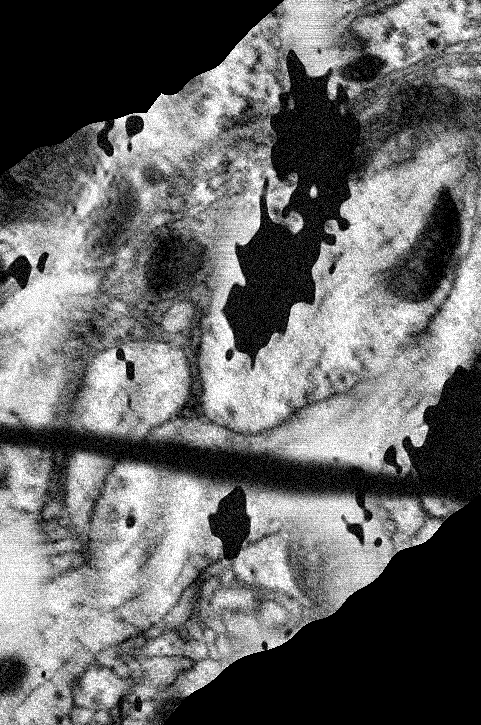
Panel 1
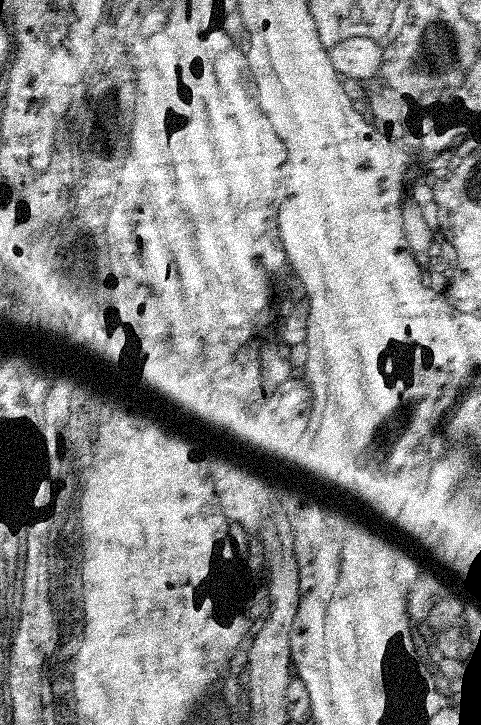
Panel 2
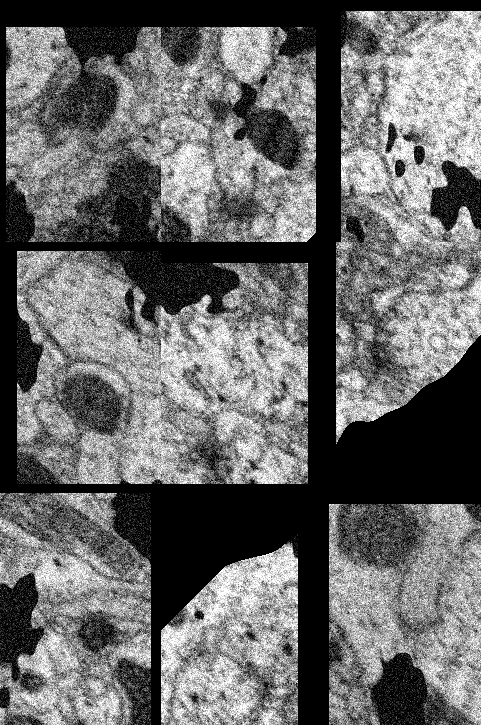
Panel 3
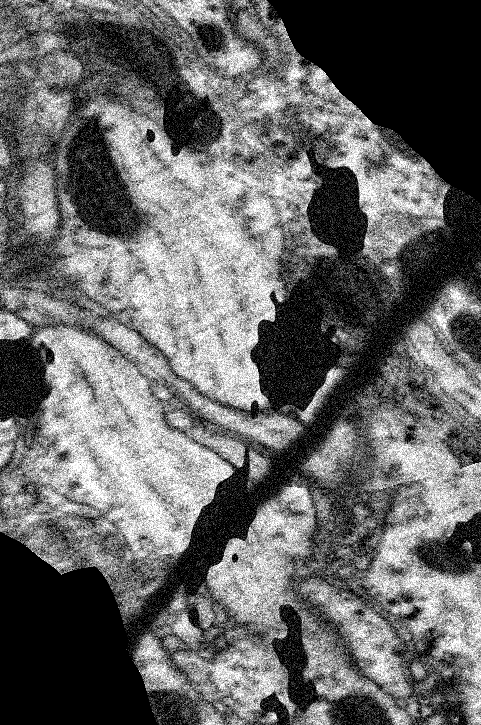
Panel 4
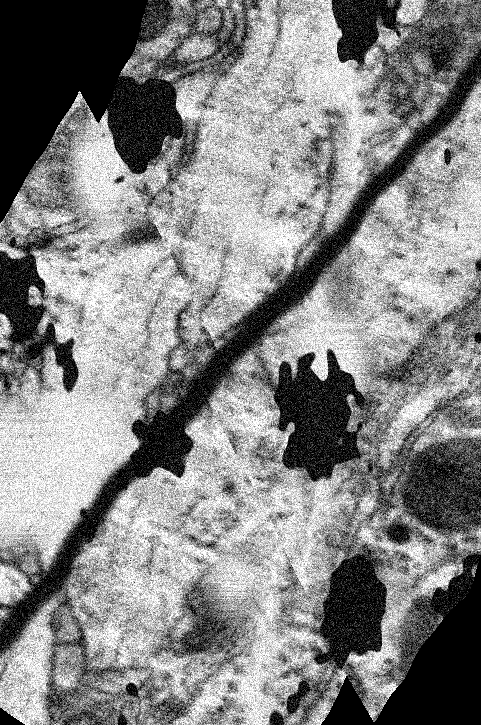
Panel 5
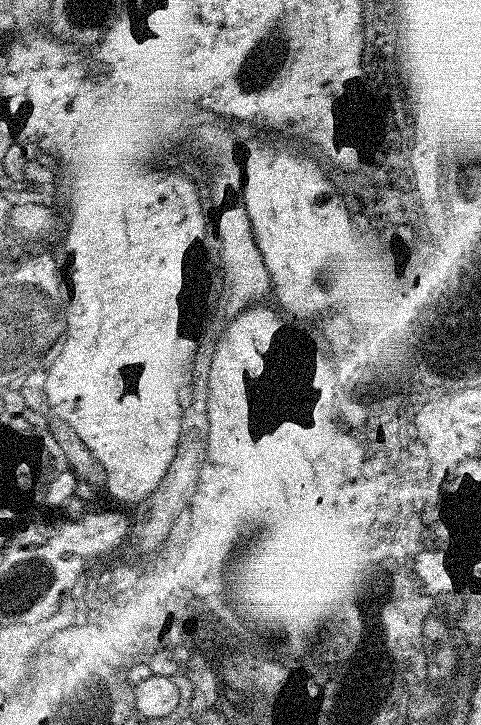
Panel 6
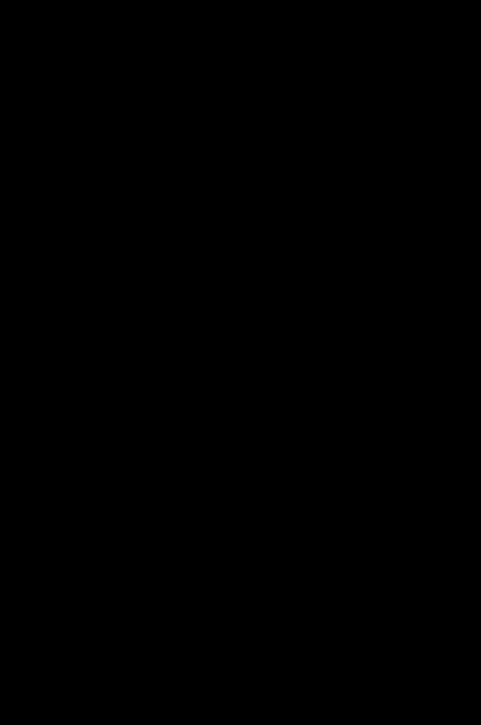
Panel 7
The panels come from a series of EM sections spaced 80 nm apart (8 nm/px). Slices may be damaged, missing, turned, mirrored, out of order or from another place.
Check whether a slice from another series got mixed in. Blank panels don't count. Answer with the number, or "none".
3

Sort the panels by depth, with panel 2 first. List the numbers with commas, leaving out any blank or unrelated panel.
2, 5, 1, 4, 6

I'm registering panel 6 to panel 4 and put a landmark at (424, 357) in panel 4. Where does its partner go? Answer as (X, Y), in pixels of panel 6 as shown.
(419, 195)

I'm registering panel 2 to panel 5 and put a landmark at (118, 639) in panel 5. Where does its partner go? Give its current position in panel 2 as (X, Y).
(185, 52)

